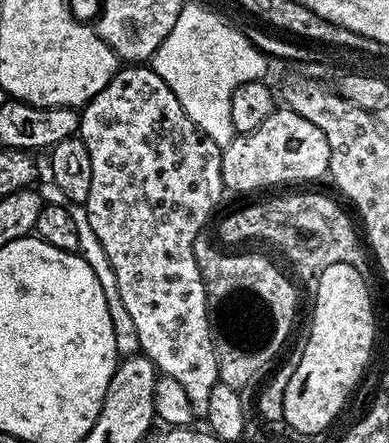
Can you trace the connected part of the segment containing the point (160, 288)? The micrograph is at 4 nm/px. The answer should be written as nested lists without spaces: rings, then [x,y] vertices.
[[[128,64],[117,69],[116,75],[83,107],[78,118],[78,136],[86,144],[86,152],[90,156],[90,172],[94,177],[90,179],[90,196],[86,203],[88,209],[88,226],[104,253],[110,269],[116,273],[116,294],[124,305],[130,321],[136,325],[136,338],[140,341],[139,349],[144,357],[150,359],[160,374],[174,376],[182,388],[186,388],[186,396],[190,396],[193,415],[204,416],[208,412],[210,392],[214,392],[217,382],[220,381],[218,372],[218,360],[216,359],[216,345],[212,339],[212,325],[208,319],[208,297],[204,291],[204,281],[200,275],[198,264],[194,260],[194,240],[197,234],[205,229],[208,217],[212,209],[220,202],[220,194],[225,193],[224,181],[222,180],[222,148],[214,144],[197,126],[186,116],[182,104],[178,104],[178,96],[174,96],[172,89],[152,71],[148,64]]]

